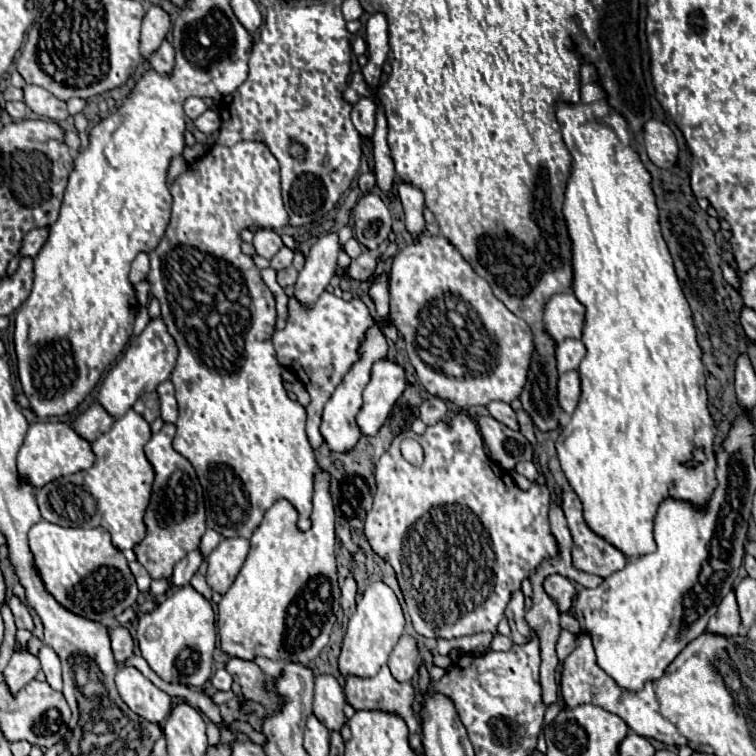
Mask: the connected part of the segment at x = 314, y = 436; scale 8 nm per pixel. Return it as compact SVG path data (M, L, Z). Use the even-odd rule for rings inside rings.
M323 293L313 307L307 307L289 297L287 303L287 323L283 329L275 329L273 345L277 351L277 361L281 367L293 371L293 375L305 385L311 395L311 405L307 407L307 437L311 447L317 451L323 445L319 433L323 405L335 387L343 381L347 371L355 361L359 361L359 347L365 341L365 333L373 327L373 317L361 299L343 301L333 293Z

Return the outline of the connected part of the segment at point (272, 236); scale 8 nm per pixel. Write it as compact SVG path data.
M257 229L253 233L253 247L257 255L271 259L281 249L281 239L273 229Z

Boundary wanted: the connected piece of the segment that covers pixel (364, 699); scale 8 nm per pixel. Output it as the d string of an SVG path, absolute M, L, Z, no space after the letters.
M383 665L371 679L347 677L345 681L345 697L355 709L383 709L399 713L407 721L411 733L419 729L419 719L411 709L413 687L411 683L395 681L387 665Z

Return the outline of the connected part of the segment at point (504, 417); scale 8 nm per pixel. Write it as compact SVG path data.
M491 401L491 403L487 403L485 407L487 407L489 415L491 415L491 417L495 417L499 423L503 423L503 425L507 425L507 427L511 427L511 429L519 429L517 419L515 419L515 411L513 411L507 403Z

